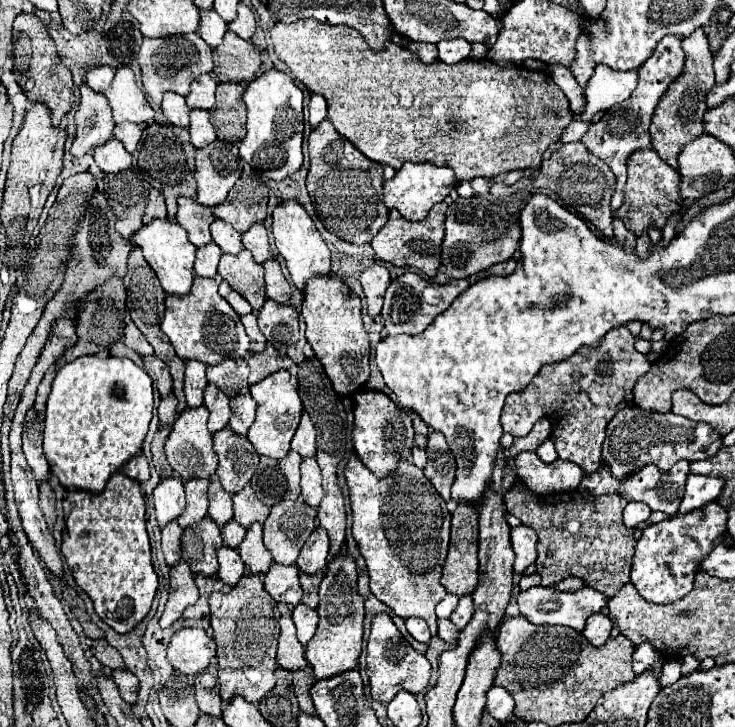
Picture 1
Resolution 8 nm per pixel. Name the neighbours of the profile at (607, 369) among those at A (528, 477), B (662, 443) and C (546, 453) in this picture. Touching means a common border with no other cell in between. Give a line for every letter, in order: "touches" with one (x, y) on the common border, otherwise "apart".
A: touches (573, 462)
B: touches (606, 428)
C: touches (554, 446)

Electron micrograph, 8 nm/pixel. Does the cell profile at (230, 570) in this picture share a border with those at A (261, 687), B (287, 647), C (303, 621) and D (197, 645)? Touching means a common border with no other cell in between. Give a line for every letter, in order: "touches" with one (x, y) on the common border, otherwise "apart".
A: touches (238, 581)
B: apart
C: apart
D: apart

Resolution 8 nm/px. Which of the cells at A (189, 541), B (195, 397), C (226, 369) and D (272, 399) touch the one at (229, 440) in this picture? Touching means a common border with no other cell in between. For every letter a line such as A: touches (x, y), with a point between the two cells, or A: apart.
A: apart
B: apart
C: apart
D: touches (252, 446)

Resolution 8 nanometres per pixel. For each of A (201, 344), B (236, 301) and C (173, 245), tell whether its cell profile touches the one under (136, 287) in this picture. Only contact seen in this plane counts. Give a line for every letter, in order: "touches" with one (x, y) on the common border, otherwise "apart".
A: touches (166, 334)
B: apart
C: touches (150, 267)

